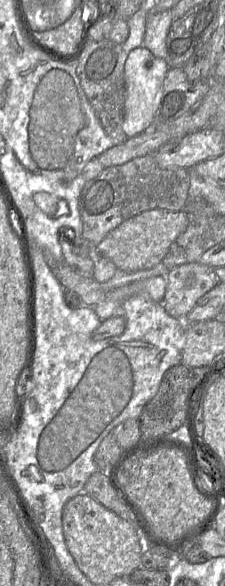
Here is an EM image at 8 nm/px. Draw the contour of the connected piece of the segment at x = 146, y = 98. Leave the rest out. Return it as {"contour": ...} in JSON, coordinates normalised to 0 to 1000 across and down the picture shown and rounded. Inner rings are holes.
{"contour":[[[636,78],[569,90],[551,111],[560,166],[547,205],[547,222],[569,235],[622,229],[680,210],[720,167],[729,135],[747,119],[751,113],[724,99],[689,96]]]}

